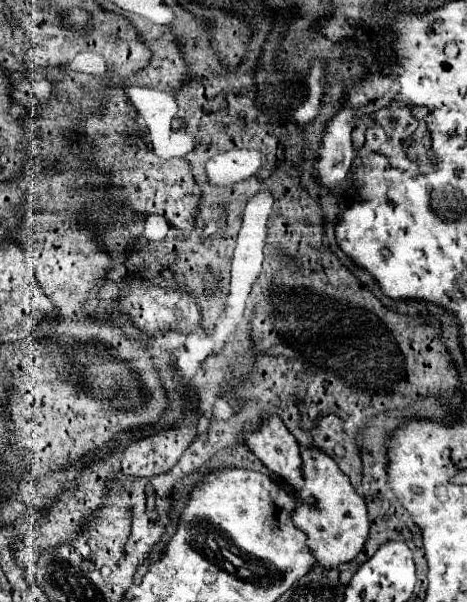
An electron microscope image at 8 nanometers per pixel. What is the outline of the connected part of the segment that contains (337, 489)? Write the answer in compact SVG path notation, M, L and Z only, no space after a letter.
M303 448L303 474L307 478L307 490L311 490L317 504L307 506L297 496L297 508L293 518L295 526L307 532L309 544L311 548L315 548L319 566L337 568L339 564L351 562L363 550L369 538L369 518L367 518L365 500L353 490L349 478L325 452Z

